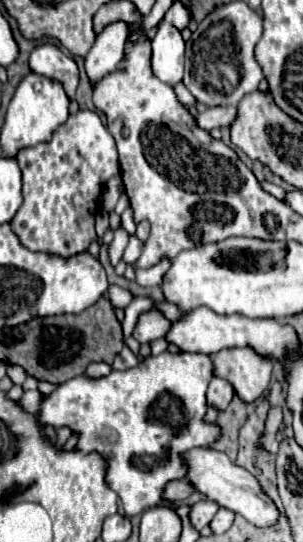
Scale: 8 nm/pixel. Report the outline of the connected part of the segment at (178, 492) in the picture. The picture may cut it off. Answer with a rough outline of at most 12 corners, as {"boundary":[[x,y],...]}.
{"boundary":[[187,478],[173,480],[165,488],[169,502],[187,500],[197,490]]}

